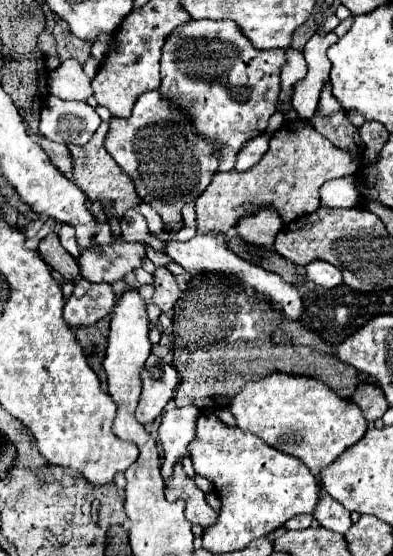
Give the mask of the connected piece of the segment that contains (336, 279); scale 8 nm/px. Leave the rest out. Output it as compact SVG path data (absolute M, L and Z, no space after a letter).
M316 260L316 262L310 262L306 266L306 274L308 278L318 284L318 286L324 286L324 288L334 288L338 284L342 284L342 274L336 266L328 264L328 262L322 262L322 260Z

